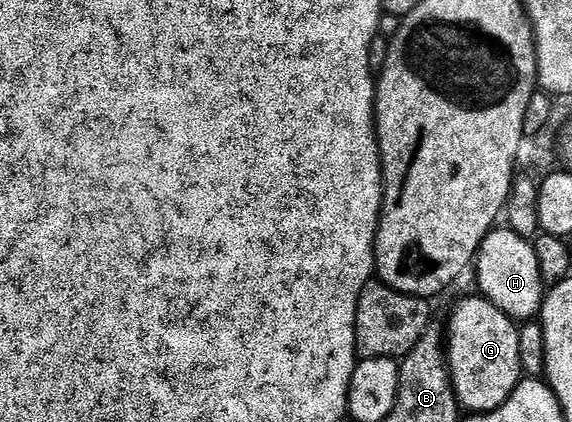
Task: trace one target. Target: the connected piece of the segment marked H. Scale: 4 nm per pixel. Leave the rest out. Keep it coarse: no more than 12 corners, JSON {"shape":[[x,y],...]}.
{"shape":[[493,228],[474,259],[479,293],[513,320],[546,297],[536,247]]}

